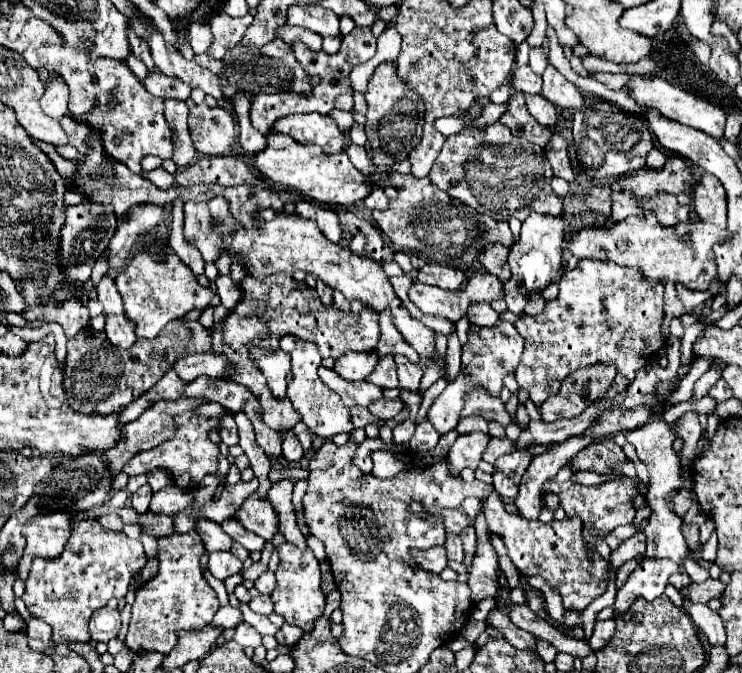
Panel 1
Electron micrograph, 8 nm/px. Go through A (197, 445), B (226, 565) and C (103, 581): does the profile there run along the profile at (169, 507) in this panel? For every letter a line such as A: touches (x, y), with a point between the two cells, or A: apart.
A: touches (181, 487)
B: apart
C: apart

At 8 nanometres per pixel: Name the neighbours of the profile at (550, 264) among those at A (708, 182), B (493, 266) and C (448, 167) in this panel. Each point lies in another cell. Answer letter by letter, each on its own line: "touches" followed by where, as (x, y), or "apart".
A: apart
B: touches (508, 266)
C: touches (542, 215)

